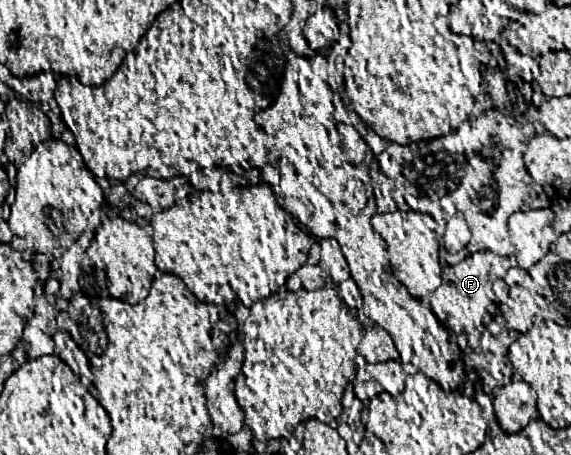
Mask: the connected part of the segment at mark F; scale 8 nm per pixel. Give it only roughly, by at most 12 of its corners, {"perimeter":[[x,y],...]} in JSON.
{"perimeter":[[475,252],[443,266],[427,296],[455,334],[471,334],[509,258]]}

